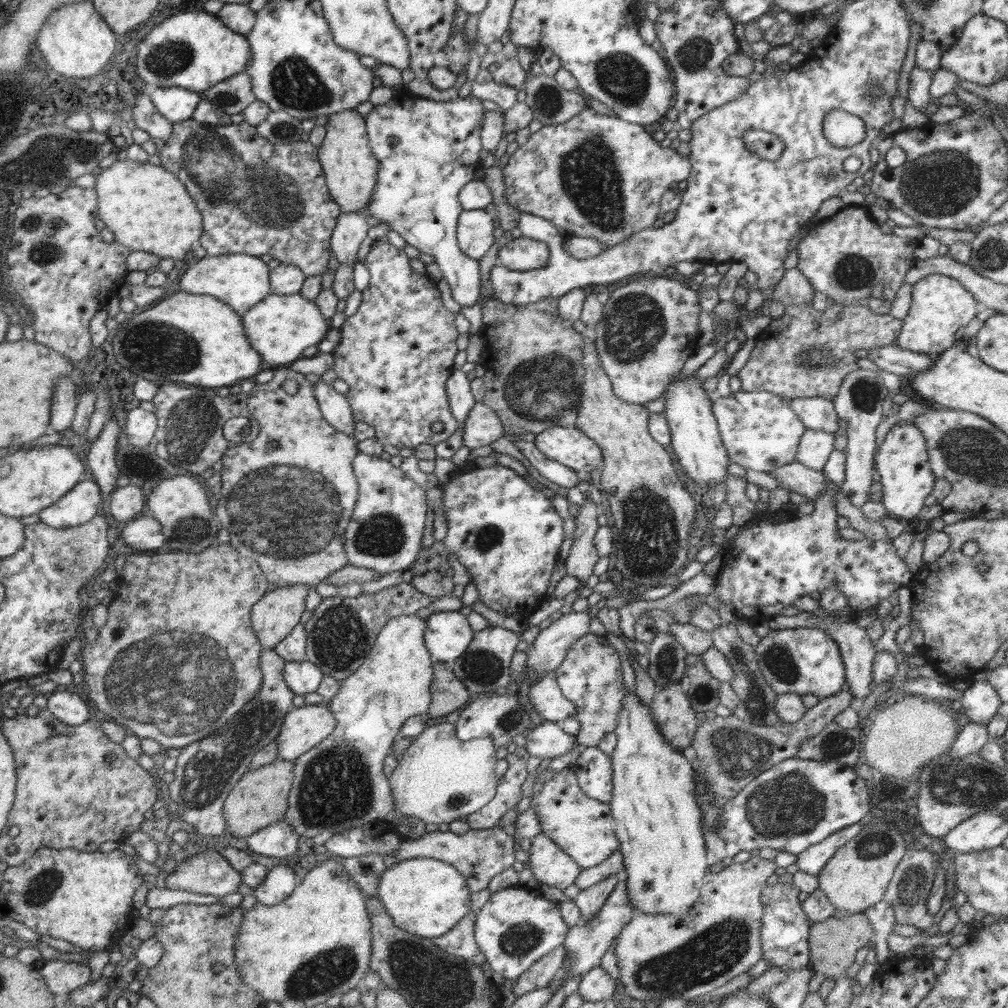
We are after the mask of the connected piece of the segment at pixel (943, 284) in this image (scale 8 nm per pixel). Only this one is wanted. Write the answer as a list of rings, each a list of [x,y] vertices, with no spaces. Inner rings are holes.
[[[943,275],[926,276],[912,288],[911,305],[903,318],[897,345],[912,352],[939,355],[954,346],[968,322],[976,317],[981,308],[974,295],[955,279]]]

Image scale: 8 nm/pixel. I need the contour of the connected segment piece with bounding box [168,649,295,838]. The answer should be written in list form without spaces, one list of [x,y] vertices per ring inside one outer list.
[[[264,649],[260,656],[264,684],[258,696],[246,703],[226,725],[182,748],[176,770],[173,771],[175,778],[168,783],[168,792],[170,800],[177,804],[179,818],[192,824],[198,834],[211,838],[218,837],[226,830],[226,819],[223,817],[226,797],[241,776],[249,771],[254,754],[275,740],[286,713],[294,708],[295,695],[284,681],[284,668],[284,659],[274,649]]]

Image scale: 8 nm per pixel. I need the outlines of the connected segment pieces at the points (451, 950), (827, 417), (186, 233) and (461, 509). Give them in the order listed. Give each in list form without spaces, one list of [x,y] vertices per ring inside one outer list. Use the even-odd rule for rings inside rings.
[[[469,911],[445,935],[433,938],[434,944],[448,954],[453,954],[481,966],[485,962],[485,956],[475,939],[475,920],[476,913]]]
[[[785,396],[782,397],[782,400],[790,405],[807,429],[829,432],[834,435],[843,431],[838,426],[839,417],[833,401],[822,397],[786,398]]]
[[[121,157],[110,168],[101,169],[97,174],[94,191],[98,195],[98,219],[112,232],[115,240],[132,251],[150,252],[162,258],[183,260],[187,252],[198,245],[203,229],[203,218],[182,182],[162,166],[138,162]]]
[[[474,463],[456,467],[442,489],[442,506],[446,509],[448,530],[443,538],[450,553],[470,573],[471,583],[478,589],[480,600],[506,617],[528,619],[536,607],[547,597],[550,575],[558,562],[560,545],[565,539],[562,518],[551,500],[536,490],[514,470],[499,463],[481,468]]]

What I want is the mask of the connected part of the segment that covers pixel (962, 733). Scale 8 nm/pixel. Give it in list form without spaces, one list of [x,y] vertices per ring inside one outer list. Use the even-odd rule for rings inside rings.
[[[966,718],[960,720],[959,732],[948,753],[952,759],[962,759],[972,753],[978,753],[989,740],[986,724],[969,722]]]

